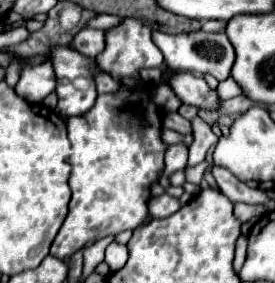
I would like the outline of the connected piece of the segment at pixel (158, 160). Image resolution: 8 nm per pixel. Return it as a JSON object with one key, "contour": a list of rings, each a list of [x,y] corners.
{"contour":[[[122,85],[118,93],[100,95],[96,99],[96,105],[88,111],[88,115],[68,119],[68,139],[72,143],[70,155],[72,201],[70,213],[50,247],[50,253],[54,257],[66,259],[78,249],[82,249],[86,241],[102,239],[106,235],[118,235],[124,229],[136,229],[148,217],[150,185],[158,181],[158,171],[164,169],[166,145],[160,139],[160,131],[162,131],[160,109],[152,103],[150,93],[142,87],[126,89]]]}

